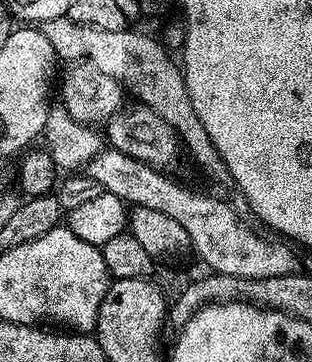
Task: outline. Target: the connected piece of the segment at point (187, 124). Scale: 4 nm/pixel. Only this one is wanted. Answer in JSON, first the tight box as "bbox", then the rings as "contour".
{"bbox":[42,17,229,180],"contour":[[[67,17],[51,19],[49,23],[43,24],[42,29],[46,37],[50,37],[50,45],[54,45],[57,60],[83,61],[116,79],[124,89],[129,92],[132,90],[140,98],[137,100],[143,106],[154,109],[154,113],[158,113],[158,117],[162,117],[166,125],[175,129],[176,137],[180,140],[186,155],[189,155],[210,178],[225,180],[229,178],[226,165],[210,133],[206,133],[206,125],[202,125],[202,121],[198,121],[198,113],[194,113],[194,105],[186,89],[181,64],[177,60],[176,63],[172,60],[175,58],[157,36],[155,39],[152,35],[143,35],[140,31],[132,31],[133,29],[122,31],[94,29],[88,25],[75,23]]]}

